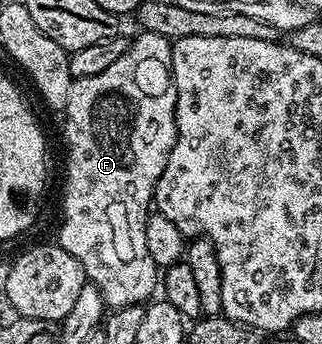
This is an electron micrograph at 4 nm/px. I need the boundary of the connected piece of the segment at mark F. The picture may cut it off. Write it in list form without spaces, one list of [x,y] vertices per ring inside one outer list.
[[[139,32],[134,39],[128,41],[127,51],[114,64],[109,64],[105,72],[97,72],[97,76],[85,76],[74,79],[69,88],[69,100],[65,117],[67,117],[67,183],[63,186],[63,223],[59,226],[57,245],[65,248],[73,260],[81,264],[87,281],[101,292],[104,303],[108,307],[137,306],[146,303],[157,290],[157,267],[149,256],[148,245],[145,244],[145,228],[149,211],[153,206],[155,185],[169,160],[169,152],[175,143],[175,78],[171,75],[172,40],[165,36]]]

